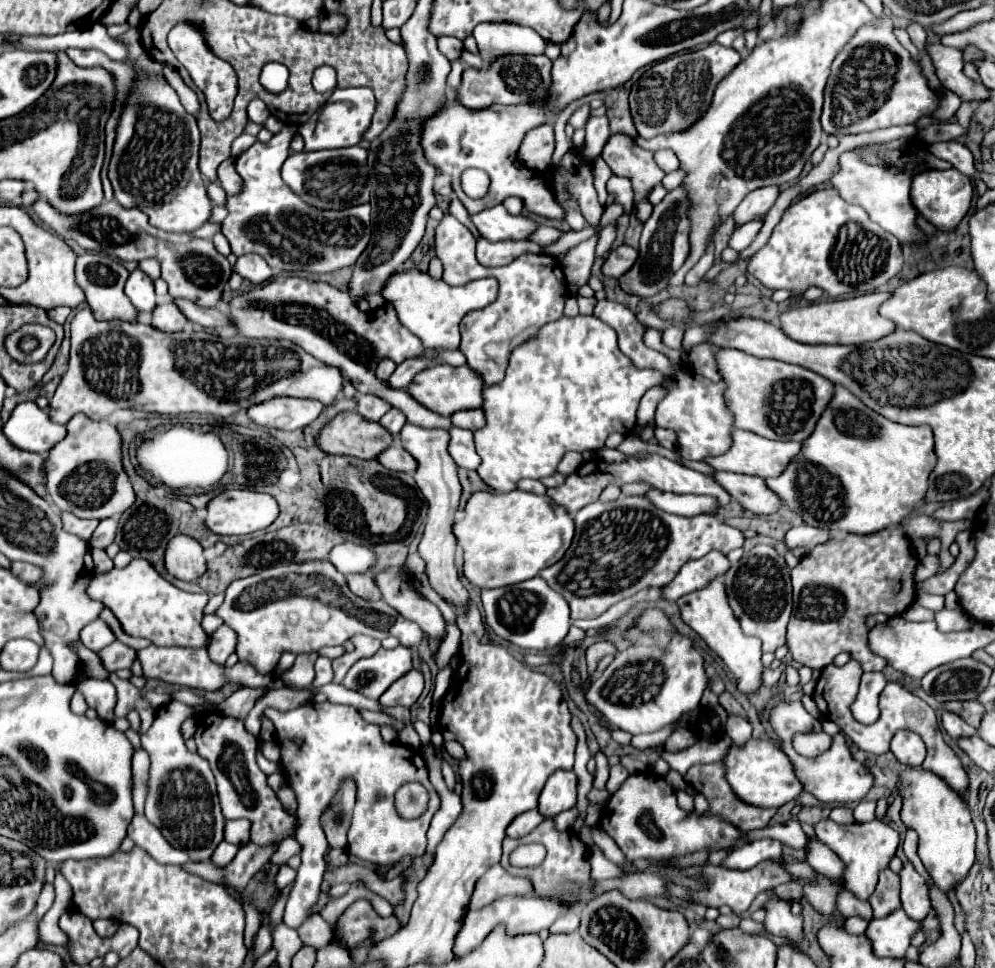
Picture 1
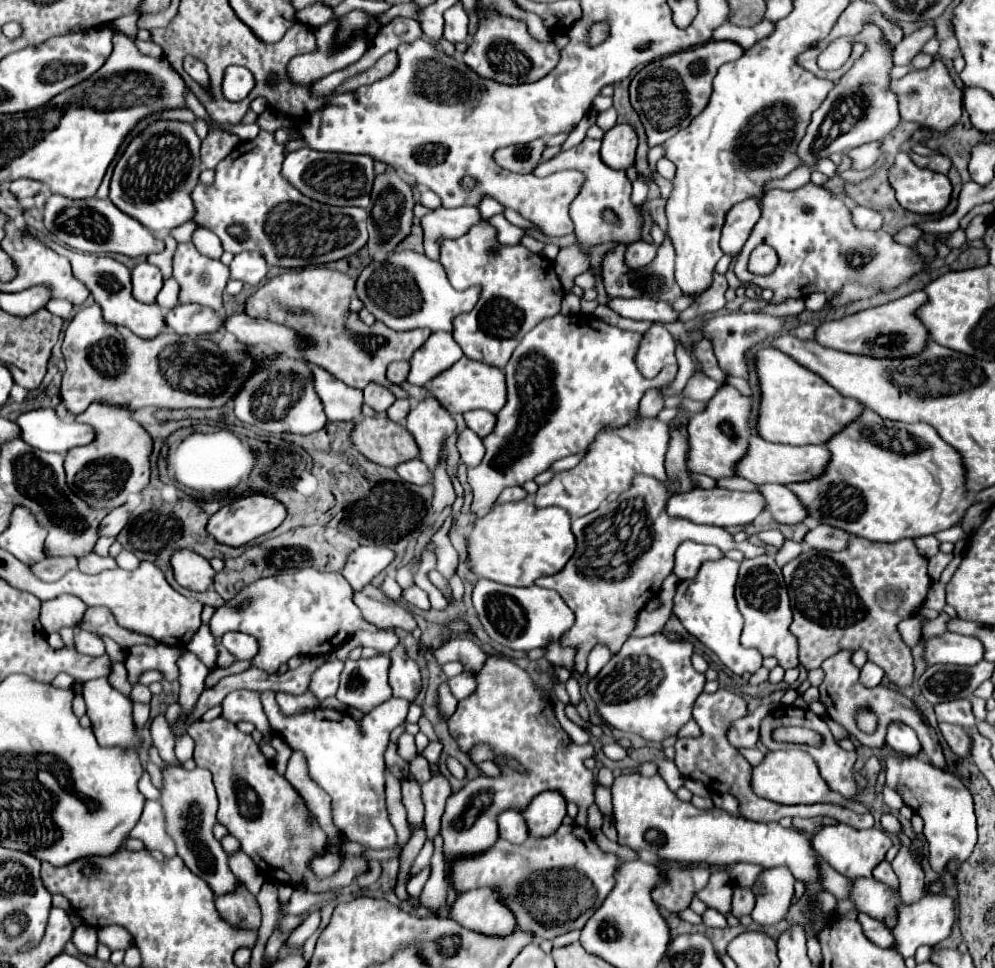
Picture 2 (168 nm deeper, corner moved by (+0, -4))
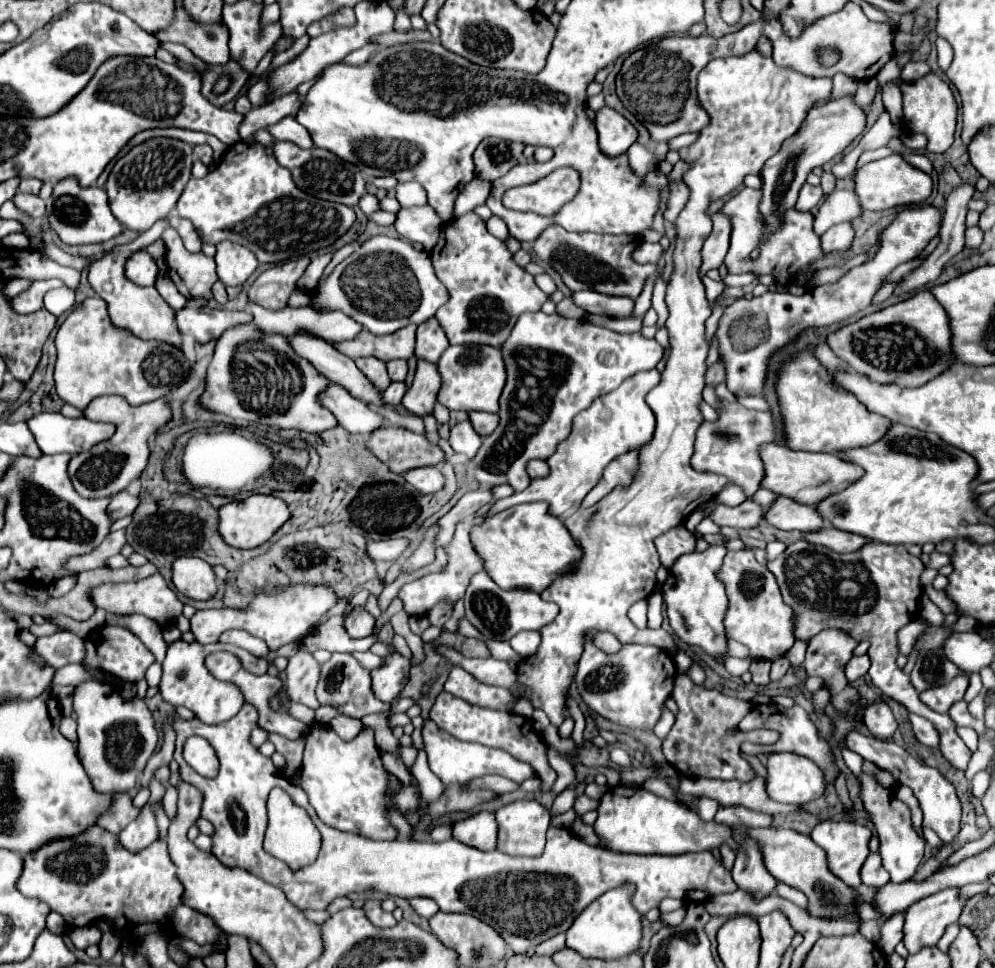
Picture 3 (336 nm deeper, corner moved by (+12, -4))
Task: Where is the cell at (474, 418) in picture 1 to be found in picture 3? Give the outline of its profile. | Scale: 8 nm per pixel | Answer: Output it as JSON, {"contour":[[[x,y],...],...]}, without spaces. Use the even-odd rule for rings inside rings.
{"contour":[[[468,412],[468,420],[480,436],[488,436],[498,426],[498,416],[490,412]]]}

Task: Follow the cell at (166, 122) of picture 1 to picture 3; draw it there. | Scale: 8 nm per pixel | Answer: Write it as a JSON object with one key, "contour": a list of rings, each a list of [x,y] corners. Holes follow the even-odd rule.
{"contour":[[[150,138],[144,144],[134,146],[126,156],[122,156],[114,164],[104,186],[112,214],[120,220],[122,226],[136,232],[144,232],[154,222],[168,218],[186,182],[190,180],[192,162],[194,162],[192,146],[182,140]],[[122,166],[130,166],[130,176],[128,172],[124,172]]]}

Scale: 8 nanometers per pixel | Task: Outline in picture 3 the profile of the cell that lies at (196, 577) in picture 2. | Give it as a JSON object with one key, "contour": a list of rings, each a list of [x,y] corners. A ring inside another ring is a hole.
{"contour":[[[176,558],[172,562],[172,582],[180,594],[194,600],[206,600],[216,594],[212,566],[200,558]]]}

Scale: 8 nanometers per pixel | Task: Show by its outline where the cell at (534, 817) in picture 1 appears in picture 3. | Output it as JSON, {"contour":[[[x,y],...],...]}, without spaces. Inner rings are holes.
{"contour":[[[482,810],[454,824],[454,838],[478,850],[496,850],[498,826],[494,812]]]}

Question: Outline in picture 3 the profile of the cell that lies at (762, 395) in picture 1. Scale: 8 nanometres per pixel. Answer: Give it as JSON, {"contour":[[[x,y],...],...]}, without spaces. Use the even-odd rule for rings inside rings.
{"contour":[[[794,352],[782,362],[774,390],[780,404],[784,446],[790,450],[840,452],[846,448],[868,446],[880,440],[890,424],[888,418],[868,412],[848,390],[836,386],[830,372],[808,352]]]}

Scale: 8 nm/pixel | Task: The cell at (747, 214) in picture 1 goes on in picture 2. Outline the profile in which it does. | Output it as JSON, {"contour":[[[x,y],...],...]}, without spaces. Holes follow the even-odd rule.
{"contour":[[[748,198],[732,206],[726,212],[726,222],[722,228],[722,238],[720,238],[722,252],[736,258],[758,218],[760,218],[760,208],[756,198]]]}

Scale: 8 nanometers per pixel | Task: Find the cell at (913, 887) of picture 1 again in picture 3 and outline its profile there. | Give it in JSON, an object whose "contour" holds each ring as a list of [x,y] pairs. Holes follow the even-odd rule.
{"contour":[[[846,747],[842,749],[842,758],[846,762],[846,766],[858,776],[860,780],[860,798],[864,802],[864,808],[872,814],[872,822],[878,830],[878,838],[880,838],[880,856],[882,856],[882,866],[890,872],[892,882],[904,882],[910,880],[916,874],[916,868],[924,856],[924,846],[926,842],[922,840],[920,834],[916,834],[916,830],[912,828],[910,822],[910,810],[906,808],[906,804],[902,804],[892,790],[882,788],[880,784],[876,784],[874,778],[870,778],[868,774],[862,772],[862,758],[860,754],[852,752]]]}

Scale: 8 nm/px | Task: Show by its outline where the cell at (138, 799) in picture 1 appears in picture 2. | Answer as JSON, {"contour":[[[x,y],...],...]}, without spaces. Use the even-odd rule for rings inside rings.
{"contour":[[[144,772],[144,776],[142,776],[138,788],[140,788],[140,792],[144,794],[144,798],[148,798],[148,800],[158,800],[158,798],[160,798],[160,792],[158,792],[158,788],[150,782],[148,772]]]}

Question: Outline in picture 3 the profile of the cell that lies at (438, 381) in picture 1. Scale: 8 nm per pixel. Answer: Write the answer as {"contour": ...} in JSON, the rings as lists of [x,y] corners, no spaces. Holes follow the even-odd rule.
{"contour":[[[450,346],[438,360],[438,374],[442,386],[438,390],[438,404],[448,410],[484,410],[498,412],[498,398],[506,382],[506,370],[500,350],[490,346]]]}

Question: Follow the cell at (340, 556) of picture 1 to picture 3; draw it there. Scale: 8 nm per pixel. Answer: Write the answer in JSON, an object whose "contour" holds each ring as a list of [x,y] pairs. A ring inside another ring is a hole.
{"contour":[[[396,538],[396,540],[382,540],[382,542],[368,542],[364,554],[368,554],[368,558],[372,558],[372,562],[394,562],[402,550],[406,548],[408,540],[404,538]]]}

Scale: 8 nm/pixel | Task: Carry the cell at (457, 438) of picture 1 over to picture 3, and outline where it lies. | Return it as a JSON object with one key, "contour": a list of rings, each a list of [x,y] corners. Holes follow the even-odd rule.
{"contour":[[[468,420],[456,424],[452,430],[450,430],[450,446],[454,448],[454,452],[458,454],[464,454],[468,460],[472,460],[482,444],[482,438],[474,432],[472,424]]]}

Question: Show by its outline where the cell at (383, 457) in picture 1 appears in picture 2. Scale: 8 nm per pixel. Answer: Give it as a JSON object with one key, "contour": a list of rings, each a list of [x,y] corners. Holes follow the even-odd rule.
{"contour":[[[412,460],[412,462],[404,462],[404,464],[400,464],[398,468],[396,468],[396,472],[404,478],[404,480],[408,480],[408,482],[412,482],[412,484],[432,484],[432,480],[434,480],[434,474],[432,474],[432,470],[422,462],[422,460]]]}

